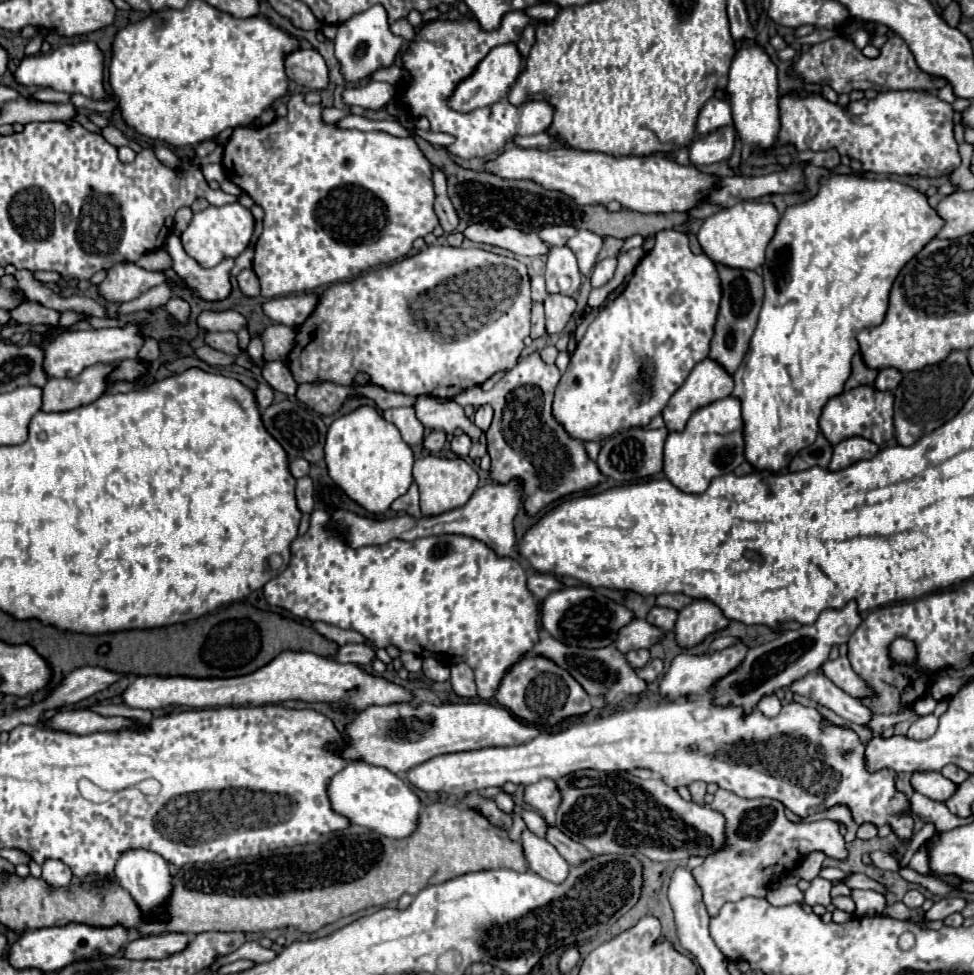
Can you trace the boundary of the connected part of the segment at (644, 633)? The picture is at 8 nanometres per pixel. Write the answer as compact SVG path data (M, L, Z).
M634 619L630 621L630 625L624 625L618 631L618 641L614 641L614 647L620 653L628 653L632 649L650 649L654 643L658 643L662 639L662 629L648 625L644 619Z

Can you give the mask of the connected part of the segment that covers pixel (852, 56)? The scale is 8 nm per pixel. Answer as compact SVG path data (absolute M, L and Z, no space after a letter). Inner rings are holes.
M898 35L888 37L888 41L880 49L880 55L874 59L866 57L850 39L836 41L836 47L832 45L832 39L828 39L828 41L820 43L818 47L814 45L814 47L810 47L810 51L802 53L798 57L798 61L794 63L794 71L808 83L814 83L814 81L820 83L824 79L824 83L828 83L836 93L850 93L854 89L862 89L862 91L866 91L866 89L876 89L876 91L890 91L890 89L938 91L938 89L942 89L942 85L948 85L946 79L924 73L916 65L914 55L910 53L904 39ZM874 85L880 85L880 87L874 87Z

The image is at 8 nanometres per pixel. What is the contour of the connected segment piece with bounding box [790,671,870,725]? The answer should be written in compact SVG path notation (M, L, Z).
M818 671L808 673L806 677L794 681L790 685L790 689L794 693L812 697L820 705L832 709L836 715L840 715L856 725L866 725L870 719L870 709L866 705L862 705L858 699L854 699L848 693L844 693L842 689L838 689L828 677L820 675Z

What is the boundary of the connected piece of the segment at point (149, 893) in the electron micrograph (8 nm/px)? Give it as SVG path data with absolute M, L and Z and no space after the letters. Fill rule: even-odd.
M128 849L118 859L114 873L116 873L120 885L136 899L138 907L144 913L156 913L160 919L166 919L164 901L168 899L168 895L172 891L172 881L170 881L168 863L164 861L162 855L158 855L154 851L148 851L148 849Z

